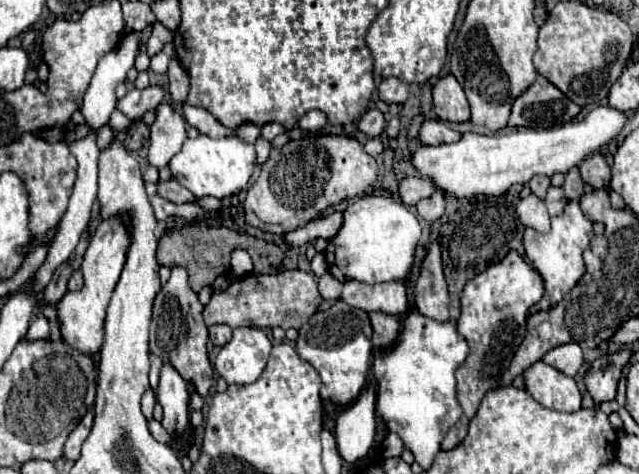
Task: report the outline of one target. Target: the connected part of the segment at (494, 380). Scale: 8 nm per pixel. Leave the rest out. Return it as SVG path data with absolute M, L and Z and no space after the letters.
M510 250L500 262L488 266L484 272L480 272L464 286L460 296L462 312L456 324L458 334L462 334L470 346L470 356L456 370L458 402L464 414L444 436L442 450L454 448L456 444L460 444L460 440L464 440L468 432L468 422L476 414L484 394L494 386L498 386L500 374L508 370L514 352L518 350L524 338L528 310L532 304L536 304L542 298L542 294L544 294L544 282L540 272L532 268L528 260L520 256L516 250Z

